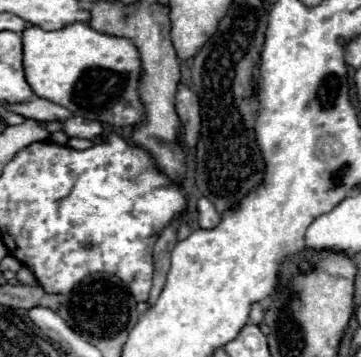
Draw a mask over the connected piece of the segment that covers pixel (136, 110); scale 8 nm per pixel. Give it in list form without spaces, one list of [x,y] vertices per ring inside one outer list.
[[[85,22],[57,32],[29,26],[23,30],[23,66],[25,78],[37,96],[61,104],[77,116],[113,128],[135,126],[145,120],[145,104],[139,96],[143,68],[137,46],[129,38],[97,32]]]

